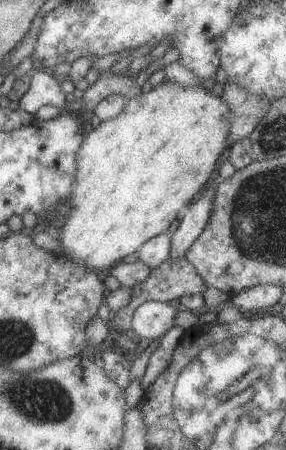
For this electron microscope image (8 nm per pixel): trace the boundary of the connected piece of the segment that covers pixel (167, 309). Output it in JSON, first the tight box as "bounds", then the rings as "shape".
{"bounds":[132,300,177,339],"shape":[[[150,300],[141,303],[133,315],[132,335],[136,339],[156,339],[164,335],[173,325],[177,305]]]}

